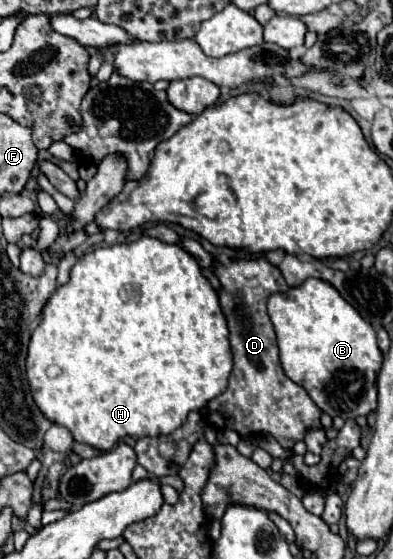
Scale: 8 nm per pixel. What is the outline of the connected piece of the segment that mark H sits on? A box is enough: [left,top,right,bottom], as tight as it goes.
[27,236,233,450]

